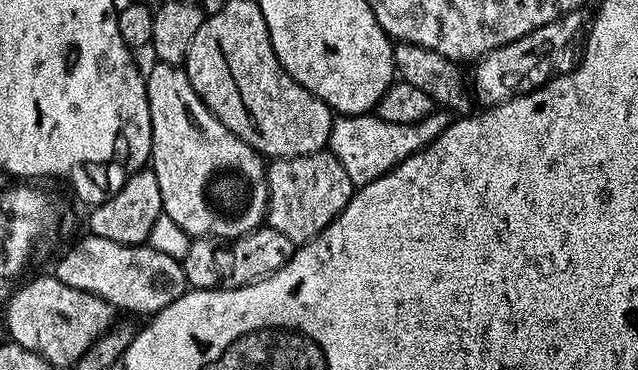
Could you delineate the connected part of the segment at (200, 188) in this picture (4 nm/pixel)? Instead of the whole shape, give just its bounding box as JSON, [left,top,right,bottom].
[146,63,268,242]

